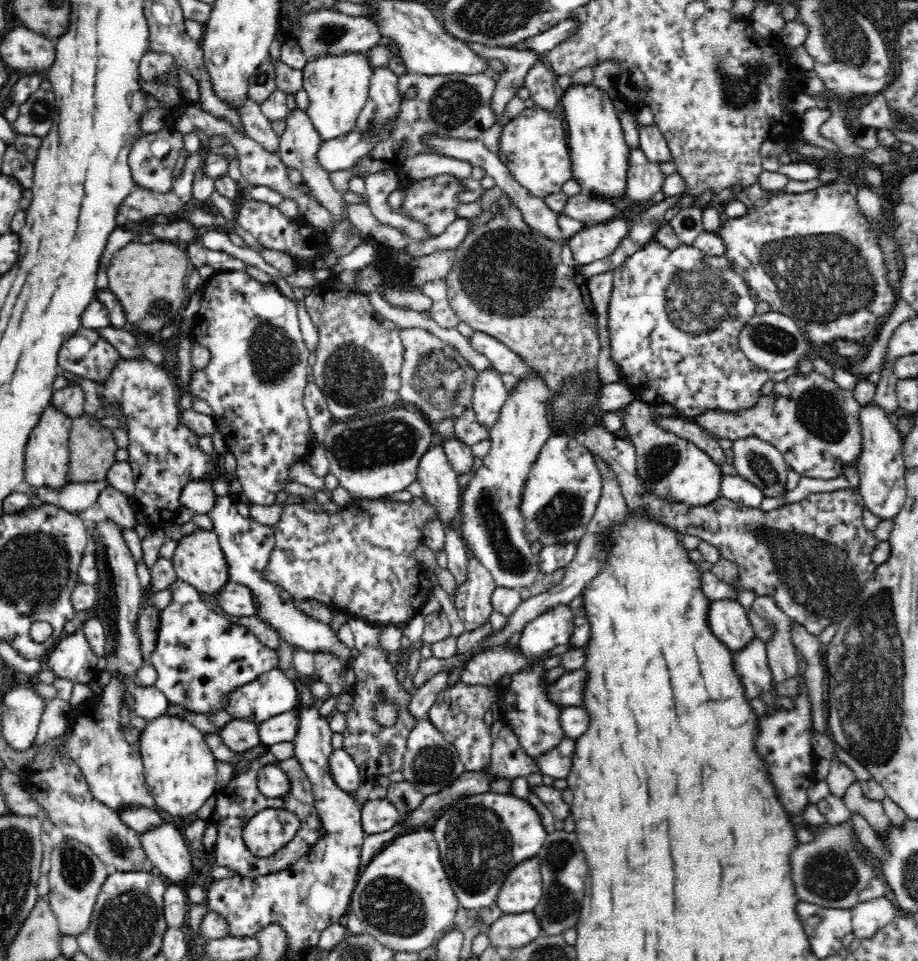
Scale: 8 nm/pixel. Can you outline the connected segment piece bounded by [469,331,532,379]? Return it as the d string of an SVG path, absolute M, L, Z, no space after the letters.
M474 331L469 336L469 343L476 352L484 354L501 374L510 373L516 378L525 377L531 370L520 355L508 349L498 339L482 331Z

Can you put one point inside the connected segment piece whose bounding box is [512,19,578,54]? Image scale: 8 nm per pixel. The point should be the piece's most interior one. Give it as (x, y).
(544, 42)

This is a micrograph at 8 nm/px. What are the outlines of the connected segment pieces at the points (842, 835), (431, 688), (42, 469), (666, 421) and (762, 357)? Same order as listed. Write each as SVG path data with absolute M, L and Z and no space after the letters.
M851 819L840 824L825 823L814 833L814 840L796 846L790 854L792 881L800 900L833 909L856 906L859 892L874 878L874 866L856 851L852 842Z
M448 669L437 672L430 680L411 692L411 701L407 709L417 721L427 719L429 708L432 708L438 694L446 688L446 680L450 673Z
M51 404L46 406L25 448L25 482L32 488L62 489L69 483L66 474L68 474L68 462L70 462L68 440L71 424L72 418L56 410Z
M660 415L656 416L656 423L662 429L694 443L700 450L708 453L717 465L726 464L726 454L720 447L719 440L714 438L714 436L698 423L684 419L683 417L680 418L680 416L679 419L673 419L672 417Z
M772 310L750 318L737 338L739 347L746 357L770 374L794 368L800 356L810 347L806 332L798 327L792 317Z

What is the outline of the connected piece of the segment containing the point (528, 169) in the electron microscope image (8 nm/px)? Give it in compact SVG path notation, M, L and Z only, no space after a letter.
M525 108L518 117L503 126L499 152L496 154L516 181L544 199L549 194L562 191L562 184L573 178L567 138L561 108L553 111Z

